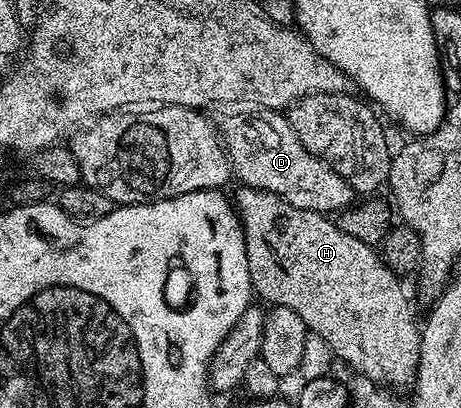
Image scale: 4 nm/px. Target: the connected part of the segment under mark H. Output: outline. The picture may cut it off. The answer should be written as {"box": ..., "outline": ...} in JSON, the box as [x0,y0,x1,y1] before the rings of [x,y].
{"box":[234,187,421,390],"outline":[[[237,187],[236,196],[234,195],[234,207],[238,215],[240,215],[240,225],[244,228],[244,241],[246,242],[246,258],[250,266],[250,278],[252,279],[252,290],[257,297],[260,296],[264,300],[269,300],[269,305],[279,306],[281,308],[289,308],[294,310],[294,314],[298,314],[298,318],[302,318],[302,322],[308,327],[309,333],[313,336],[320,336],[328,343],[328,349],[331,350],[333,357],[337,361],[340,360],[344,364],[349,364],[356,372],[361,372],[368,380],[373,380],[373,385],[387,386],[392,390],[400,390],[396,388],[404,388],[415,385],[416,371],[420,365],[420,330],[421,325],[416,324],[416,316],[412,313],[412,304],[408,301],[408,296],[404,293],[404,288],[400,285],[401,277],[395,272],[391,272],[384,265],[384,257],[373,245],[353,238],[351,234],[346,234],[346,230],[342,230],[337,226],[335,219],[329,218],[323,212],[315,212],[314,210],[302,210],[298,206],[290,206],[290,202],[286,202],[286,198],[282,198],[273,192],[266,190],[258,190],[257,188]]]}

